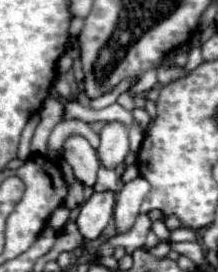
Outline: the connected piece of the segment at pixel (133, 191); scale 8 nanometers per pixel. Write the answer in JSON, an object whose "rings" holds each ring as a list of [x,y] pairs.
{"rings":[[[136,177],[134,181],[126,183],[122,187],[122,191],[116,195],[114,221],[116,221],[118,235],[132,229],[132,225],[140,213],[140,203],[148,193],[150,193],[150,183],[146,183],[146,179],[142,179],[142,177]]]}

